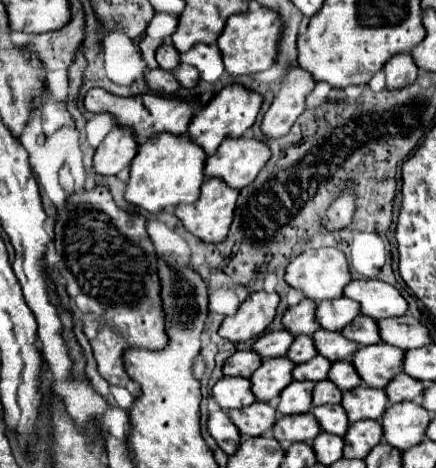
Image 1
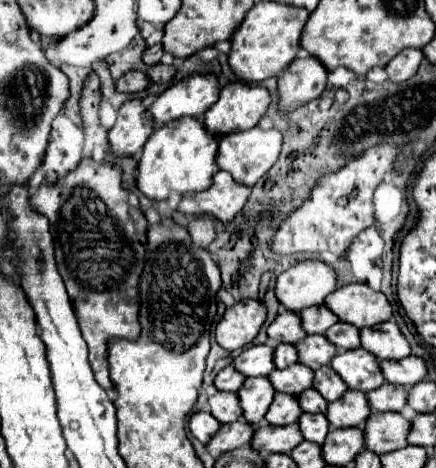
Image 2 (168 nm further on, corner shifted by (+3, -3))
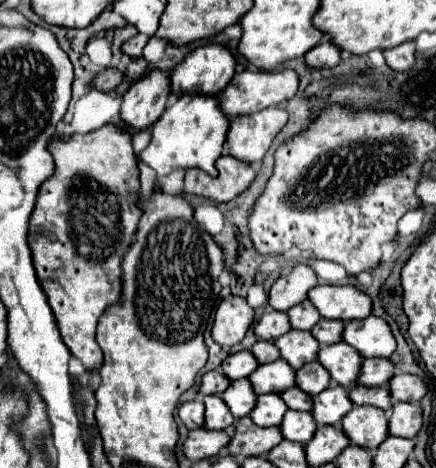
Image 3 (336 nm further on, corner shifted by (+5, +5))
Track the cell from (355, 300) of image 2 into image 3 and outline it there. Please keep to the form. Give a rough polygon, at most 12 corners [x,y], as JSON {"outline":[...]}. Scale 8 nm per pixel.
{"outline":[[315,286],[307,298],[321,318],[347,322],[371,314],[353,286]]}

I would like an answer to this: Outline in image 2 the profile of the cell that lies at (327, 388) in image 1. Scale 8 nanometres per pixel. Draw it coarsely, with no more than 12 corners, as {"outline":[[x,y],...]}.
{"outline":[[315,388],[299,396],[305,412],[325,412],[327,402]]}

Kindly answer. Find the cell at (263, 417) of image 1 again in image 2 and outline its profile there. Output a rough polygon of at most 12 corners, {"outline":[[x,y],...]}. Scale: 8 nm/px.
{"outline":[[245,418],[223,424],[207,450],[229,452],[247,446],[255,426]]}

